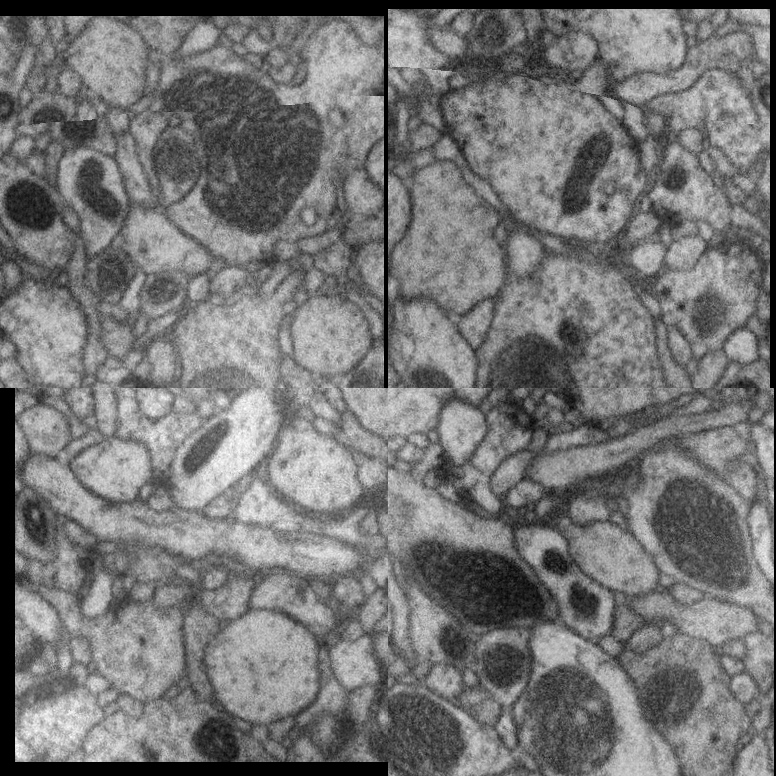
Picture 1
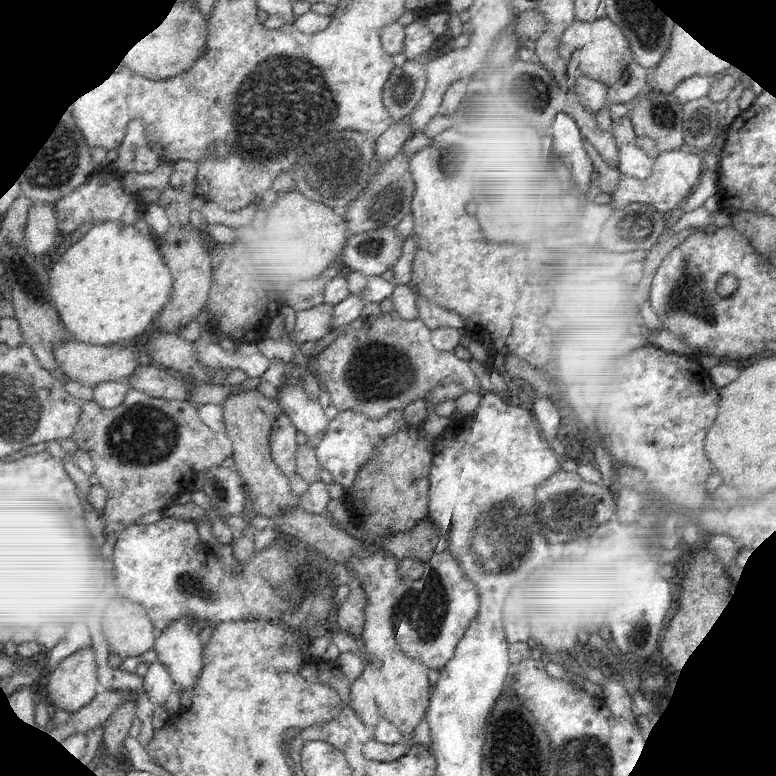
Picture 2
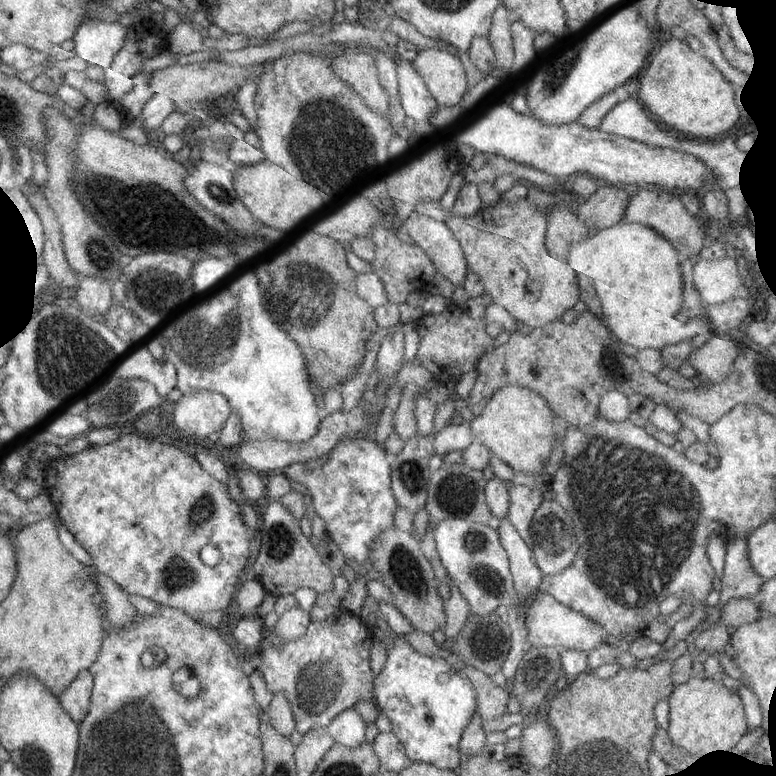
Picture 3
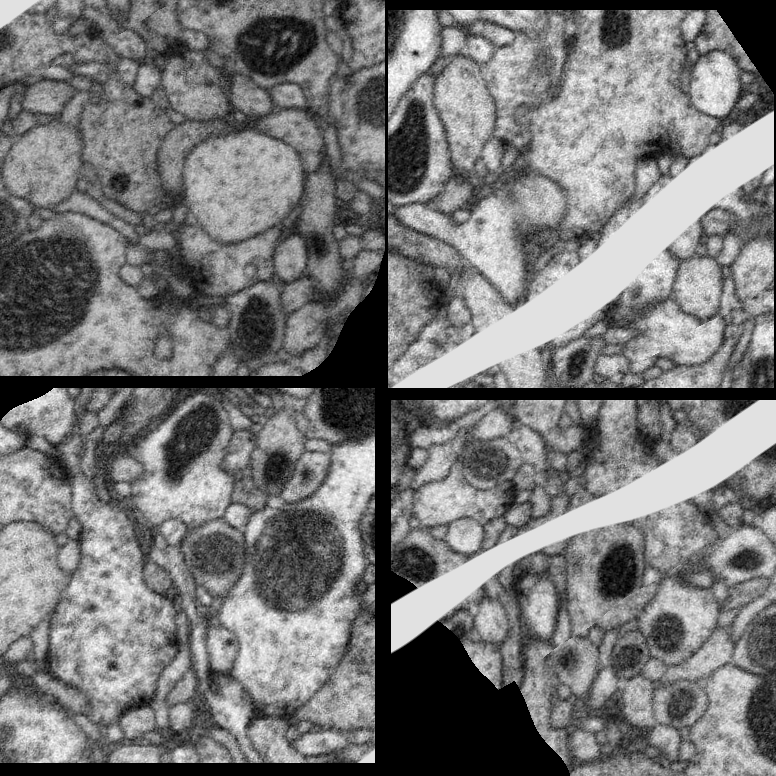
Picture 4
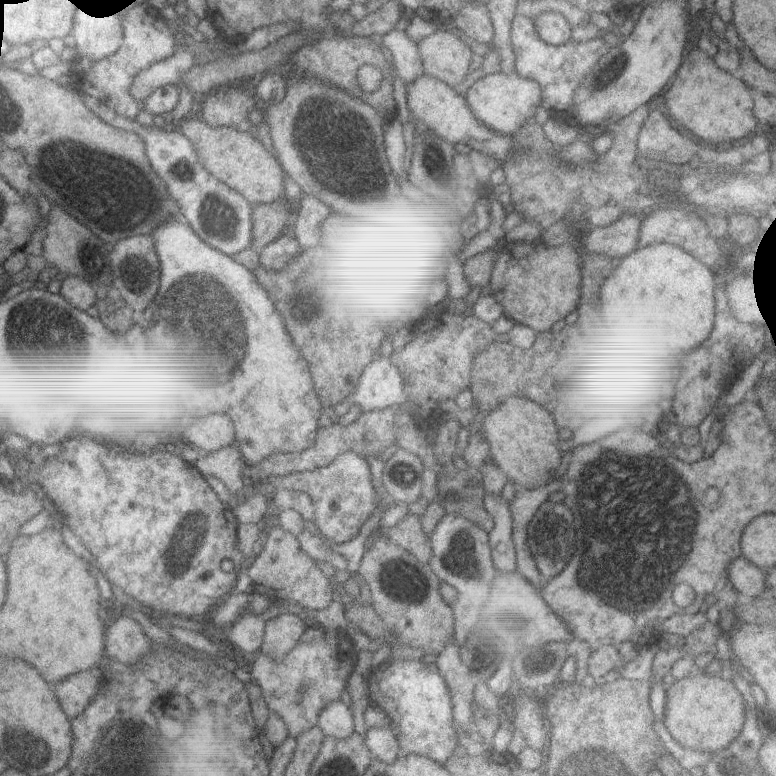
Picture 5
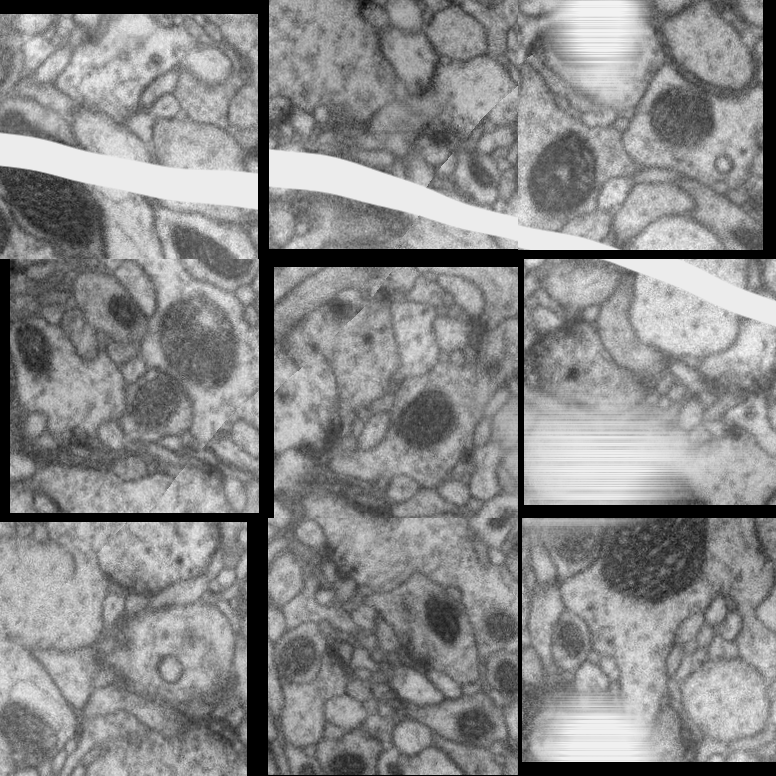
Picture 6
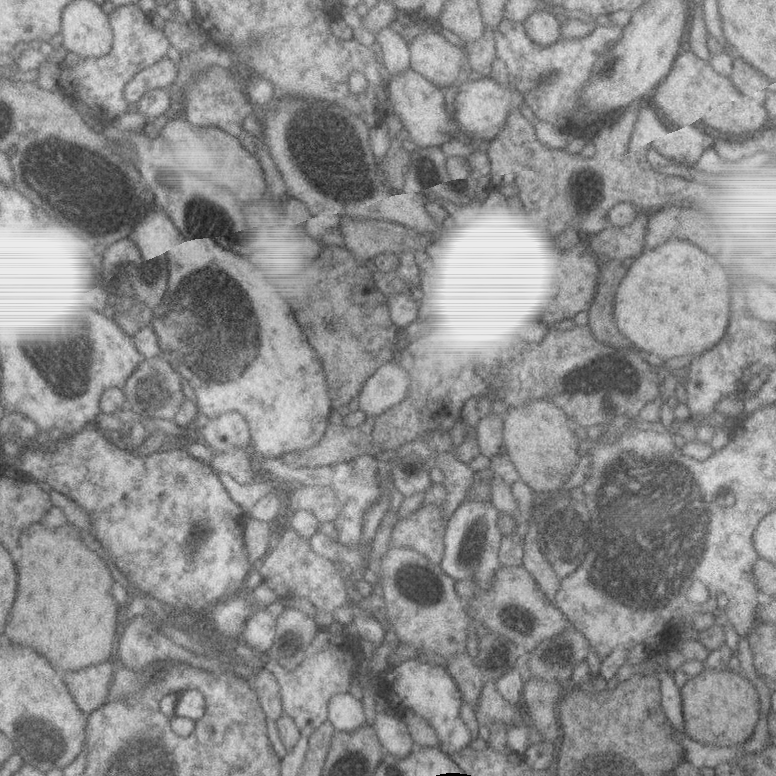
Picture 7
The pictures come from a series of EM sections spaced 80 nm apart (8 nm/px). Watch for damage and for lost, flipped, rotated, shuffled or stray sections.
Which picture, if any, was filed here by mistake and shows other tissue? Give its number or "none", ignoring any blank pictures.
none

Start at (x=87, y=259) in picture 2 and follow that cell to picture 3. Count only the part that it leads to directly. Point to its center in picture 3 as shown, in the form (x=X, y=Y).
(x=628, y=280)

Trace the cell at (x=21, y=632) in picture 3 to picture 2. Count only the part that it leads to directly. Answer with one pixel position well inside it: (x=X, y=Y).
(x=768, y=415)

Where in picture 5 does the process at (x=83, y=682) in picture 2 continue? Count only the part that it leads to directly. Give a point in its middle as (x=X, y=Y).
(x=474, y=20)

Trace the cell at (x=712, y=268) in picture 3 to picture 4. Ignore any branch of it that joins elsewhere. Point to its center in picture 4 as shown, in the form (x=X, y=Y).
(x=291, y=262)

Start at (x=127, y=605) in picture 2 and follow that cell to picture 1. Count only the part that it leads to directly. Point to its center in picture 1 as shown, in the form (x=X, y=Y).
(x=48, y=433)

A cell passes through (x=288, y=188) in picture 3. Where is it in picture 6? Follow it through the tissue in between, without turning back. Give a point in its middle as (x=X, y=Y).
(x=189, y=151)

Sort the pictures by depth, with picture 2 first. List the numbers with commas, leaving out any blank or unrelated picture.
2, 6, 4, 7, 5, 1, 3

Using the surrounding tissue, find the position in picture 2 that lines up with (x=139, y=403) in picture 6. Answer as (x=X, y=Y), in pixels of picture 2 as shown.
(x=587, y=525)

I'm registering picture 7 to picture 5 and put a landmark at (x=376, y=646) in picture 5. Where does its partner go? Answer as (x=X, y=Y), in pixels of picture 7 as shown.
(x=387, y=643)

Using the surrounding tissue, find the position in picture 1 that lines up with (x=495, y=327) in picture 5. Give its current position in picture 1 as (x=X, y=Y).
(x=105, y=697)

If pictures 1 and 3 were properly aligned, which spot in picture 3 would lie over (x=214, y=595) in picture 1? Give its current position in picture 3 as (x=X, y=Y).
(x=584, y=207)

